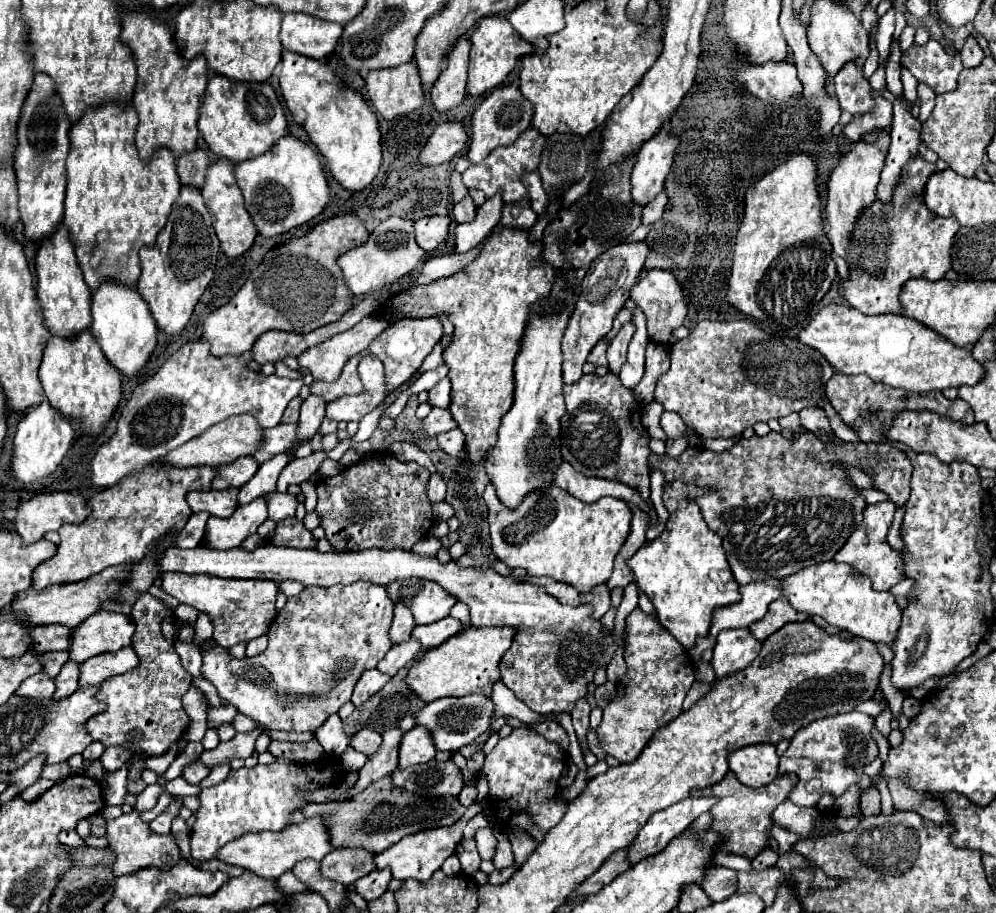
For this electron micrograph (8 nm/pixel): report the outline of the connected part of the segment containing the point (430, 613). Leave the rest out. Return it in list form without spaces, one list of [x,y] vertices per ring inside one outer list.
[[[396,579],[386,585],[386,593],[394,603],[404,603],[412,611],[416,625],[428,625],[444,619],[456,603],[452,595],[428,579]]]

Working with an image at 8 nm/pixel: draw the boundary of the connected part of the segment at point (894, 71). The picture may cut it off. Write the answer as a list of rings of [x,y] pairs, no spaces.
[[[892,43],[892,55],[886,63],[886,89],[894,95],[902,93],[902,81],[900,81],[900,47],[898,43]]]

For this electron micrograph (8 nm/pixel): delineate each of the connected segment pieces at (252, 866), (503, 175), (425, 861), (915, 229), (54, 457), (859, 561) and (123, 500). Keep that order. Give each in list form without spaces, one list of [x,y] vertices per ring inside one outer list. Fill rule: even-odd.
[[[314,817],[314,819],[306,819],[300,825],[288,825],[280,833],[272,833],[272,831],[246,833],[242,837],[226,843],[224,847],[220,847],[216,853],[216,859],[222,863],[228,863],[228,865],[238,865],[242,869],[248,869],[264,879],[278,879],[282,873],[290,871],[296,861],[306,859],[306,857],[320,861],[330,851],[332,851],[332,847],[330,847],[326,827],[322,825],[320,817]]]
[[[528,127],[512,145],[508,147],[498,147],[496,151],[492,151],[488,155],[488,159],[484,159],[478,165],[470,165],[464,173],[462,173],[462,181],[468,189],[480,189],[486,193],[486,197],[492,197],[496,193],[502,195],[504,203],[514,203],[514,201],[522,201],[528,199],[528,189],[522,183],[522,177],[526,173],[538,171],[538,163],[540,163],[540,155],[544,151],[544,143],[546,137],[540,135],[536,129]]]
[[[487,796],[484,803],[479,805],[473,803],[468,807],[464,816],[458,820],[456,825],[452,827],[438,827],[438,829],[426,829],[426,831],[418,831],[418,833],[412,833],[412,835],[406,835],[404,839],[400,839],[398,843],[394,843],[392,847],[384,849],[382,853],[378,853],[374,857],[374,863],[376,863],[376,869],[390,869],[392,871],[392,877],[398,879],[398,881],[404,881],[404,879],[418,879],[418,881],[426,881],[432,877],[432,873],[436,869],[440,869],[440,865],[444,863],[446,857],[454,855],[456,851],[456,845],[460,843],[463,838],[463,830],[470,819],[477,814],[484,811],[490,802],[490,797]]]
[[[916,157],[912,163],[904,165],[902,177],[894,189],[894,203],[884,207],[874,203],[864,211],[862,219],[852,233],[852,261],[854,269],[846,281],[846,301],[850,307],[858,309],[864,315],[882,315],[894,313],[904,315],[900,305],[900,287],[908,279],[928,279],[938,281],[950,271],[950,247],[956,233],[956,219],[944,219],[932,213],[920,199],[922,189],[928,177],[934,173],[934,163],[926,163]],[[900,227],[910,227],[900,233]]]
[[[42,401],[38,407],[32,407],[20,419],[14,435],[14,459],[12,459],[14,477],[22,483],[32,483],[38,481],[40,477],[50,475],[66,457],[74,439],[76,439],[76,429],[72,419],[58,413],[48,401]]]
[[[892,501],[868,505],[864,509],[862,523],[848,537],[848,541],[842,545],[842,549],[834,555],[834,561],[846,563],[846,565],[854,567],[856,571],[868,575],[872,579],[872,585],[876,591],[888,591],[890,587],[894,587],[896,583],[900,583],[906,577],[904,575],[904,559],[902,559],[900,551],[892,549],[886,539],[890,525],[892,525],[892,519],[894,519],[894,511],[896,511],[896,505]]]
[[[148,465],[140,473],[122,479],[118,485],[104,489],[88,499],[92,513],[80,525],[64,525],[58,529],[60,543],[52,559],[42,561],[32,573],[32,589],[42,591],[52,585],[78,583],[116,565],[136,565],[156,539],[166,531],[180,531],[192,515],[186,493],[208,491],[214,479],[212,467],[156,467]]]

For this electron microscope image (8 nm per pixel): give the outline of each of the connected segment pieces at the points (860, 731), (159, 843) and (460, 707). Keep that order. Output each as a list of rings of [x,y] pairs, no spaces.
[[[852,711],[836,717],[824,717],[812,721],[804,729],[798,729],[788,751],[780,757],[780,773],[796,773],[798,777],[788,799],[800,807],[814,807],[822,795],[830,793],[832,797],[840,797],[850,785],[858,785],[864,775],[864,765],[878,757],[876,741],[870,735],[872,725],[872,717]]]
[[[134,809],[128,815],[120,815],[118,819],[112,819],[106,823],[106,839],[108,839],[108,849],[116,855],[114,861],[114,875],[126,875],[126,873],[134,873],[138,869],[146,869],[146,867],[160,867],[160,869],[168,869],[174,867],[176,861],[180,861],[180,851],[174,843],[172,835],[156,835],[150,831],[150,827],[138,817],[138,811]]]
[[[466,695],[466,697],[450,697],[450,699],[436,699],[428,703],[424,709],[414,713],[414,725],[428,729],[434,747],[442,751],[458,751],[460,747],[472,743],[478,735],[488,729],[488,721],[492,717],[494,705],[490,697],[484,695]]]

